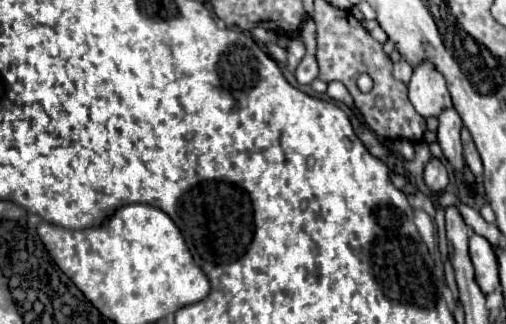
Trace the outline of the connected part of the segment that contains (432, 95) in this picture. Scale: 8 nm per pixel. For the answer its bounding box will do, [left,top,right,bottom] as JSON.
[409,59,453,117]

